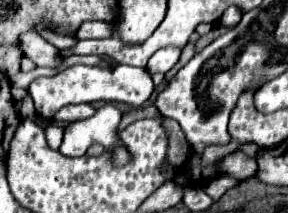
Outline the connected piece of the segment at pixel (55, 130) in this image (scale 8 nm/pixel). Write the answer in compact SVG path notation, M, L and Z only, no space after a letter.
M50 124L46 128L46 142L52 150L58 150L60 148L60 142L62 142L62 128L56 126L56 124Z

